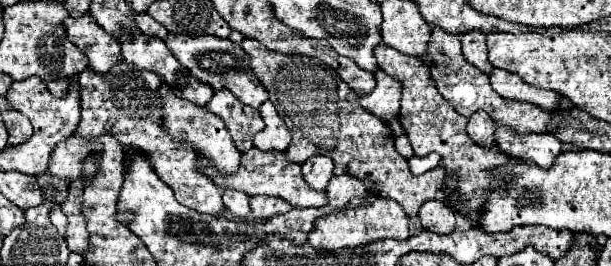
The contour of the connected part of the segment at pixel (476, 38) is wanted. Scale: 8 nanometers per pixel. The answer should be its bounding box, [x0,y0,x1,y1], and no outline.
[461,31,493,73]

